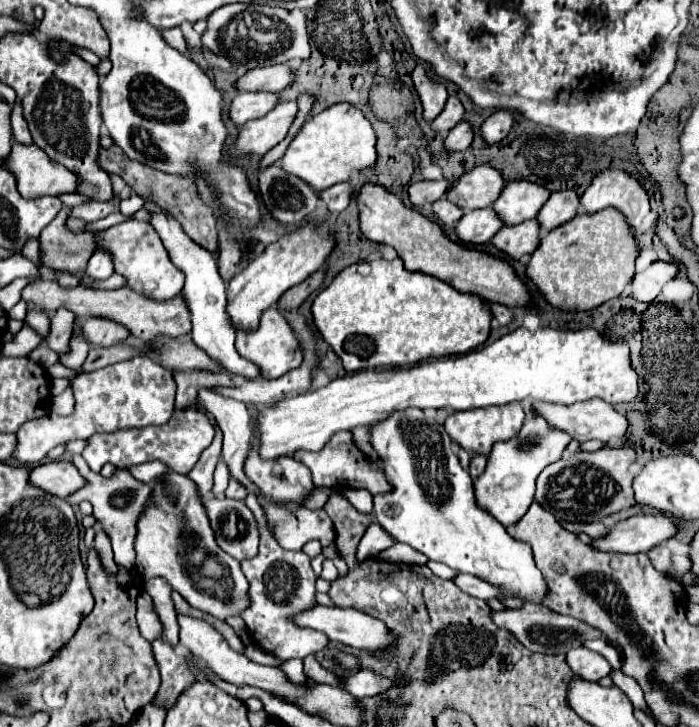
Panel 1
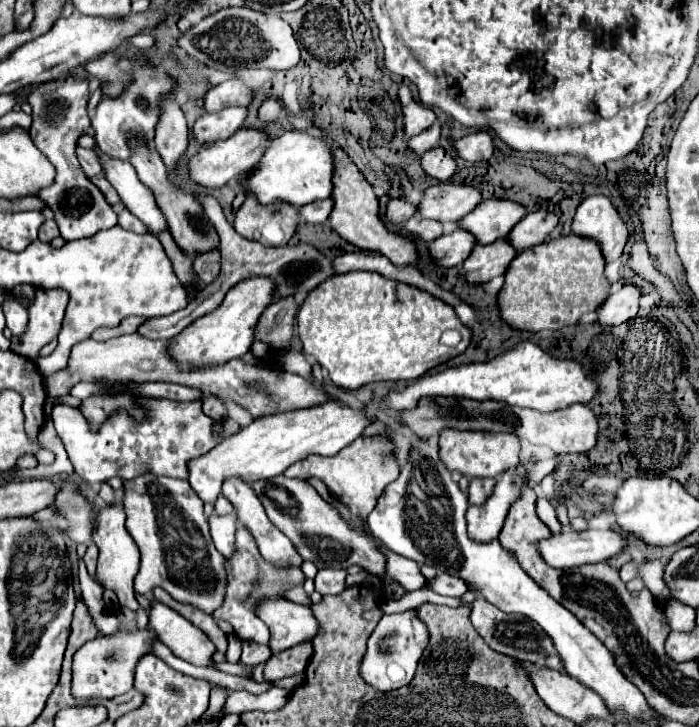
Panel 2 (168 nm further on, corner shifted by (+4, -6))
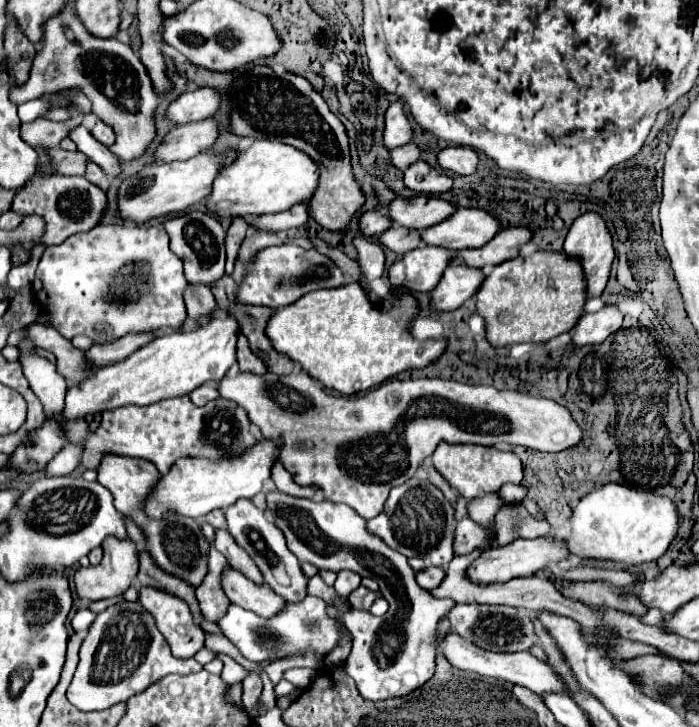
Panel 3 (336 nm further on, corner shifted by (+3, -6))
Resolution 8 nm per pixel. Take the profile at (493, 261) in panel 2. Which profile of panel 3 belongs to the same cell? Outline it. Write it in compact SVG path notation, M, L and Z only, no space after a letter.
M450 264L430 294L430 308L434 312L456 310L476 294L480 282L484 282L482 270L468 270L464 266Z

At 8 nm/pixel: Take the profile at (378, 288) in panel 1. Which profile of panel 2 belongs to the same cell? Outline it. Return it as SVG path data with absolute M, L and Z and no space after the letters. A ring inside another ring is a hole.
M367 270L333 276L319 284L313 292L309 292L297 312L297 334L303 342L303 352L315 356L317 362L329 370L329 378L333 380L333 384L343 390L357 390L369 382L379 380L413 382L427 370L463 354L469 348L473 336L473 332L459 320L453 306L427 294L425 290L389 280L379 272ZM449 330L461 334L461 340L453 346L441 342L441 336Z

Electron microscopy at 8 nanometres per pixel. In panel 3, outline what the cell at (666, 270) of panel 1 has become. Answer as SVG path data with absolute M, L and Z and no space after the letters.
M604 306L594 314L582 314L574 326L572 346L584 348L588 344L602 344L622 326L622 318L614 306Z

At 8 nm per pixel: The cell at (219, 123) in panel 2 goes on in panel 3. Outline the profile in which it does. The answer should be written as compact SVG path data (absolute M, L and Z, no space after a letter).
M212 118L172 128L162 144L154 150L154 162L188 160L200 152L206 152L218 138L218 124Z

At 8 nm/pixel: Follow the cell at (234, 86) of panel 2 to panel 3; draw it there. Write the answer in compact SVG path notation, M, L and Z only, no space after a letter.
M196 88L180 94L164 112L172 124L188 124L210 118L220 106L220 94L214 88Z

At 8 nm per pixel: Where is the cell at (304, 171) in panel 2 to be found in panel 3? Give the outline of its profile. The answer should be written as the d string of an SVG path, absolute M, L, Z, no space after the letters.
M256 140L250 148L236 150L234 160L218 170L212 192L206 198L206 208L220 218L276 214L296 202L306 202L312 190L316 190L316 182L318 166L304 152L276 140Z

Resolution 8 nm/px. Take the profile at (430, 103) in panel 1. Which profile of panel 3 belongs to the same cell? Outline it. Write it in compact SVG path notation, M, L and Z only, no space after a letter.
M392 102L390 108L384 114L384 136L382 136L382 144L392 150L398 146L404 146L406 142L412 140L412 128L410 128L410 120L406 118L404 110L402 110L402 102Z

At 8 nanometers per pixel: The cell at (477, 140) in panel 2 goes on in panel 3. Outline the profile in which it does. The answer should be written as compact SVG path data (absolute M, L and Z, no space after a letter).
M450 146L438 152L440 168L454 172L454 174L472 174L478 166L478 154L466 146Z

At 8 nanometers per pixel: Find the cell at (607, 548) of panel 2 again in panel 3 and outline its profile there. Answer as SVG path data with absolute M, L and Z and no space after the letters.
M534 538L534 540L516 540L508 546L492 546L486 548L466 570L468 580L476 584L488 584L488 582L506 582L518 576L534 576L550 562L558 562L562 558L568 558L568 550L562 540L552 538Z

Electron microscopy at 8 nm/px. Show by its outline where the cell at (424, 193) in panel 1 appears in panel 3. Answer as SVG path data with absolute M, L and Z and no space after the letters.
M372 210L372 212L362 214L362 218L358 220L358 230L362 232L362 236L370 238L370 236L378 236L378 234L382 234L384 230L388 230L390 224L392 224L392 222L388 222L388 218L384 218L384 214Z

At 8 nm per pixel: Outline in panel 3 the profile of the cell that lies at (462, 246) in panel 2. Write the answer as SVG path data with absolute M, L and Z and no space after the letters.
M420 246L406 252L388 268L388 278L394 288L408 286L410 292L430 292L440 274L448 266L452 252L444 252L438 246Z

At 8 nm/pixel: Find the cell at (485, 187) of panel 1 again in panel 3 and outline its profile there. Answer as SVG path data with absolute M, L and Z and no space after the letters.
M414 196L414 198L394 198L388 204L388 218L392 224L400 224L414 230L424 230L442 222L454 212L454 204L438 196Z

